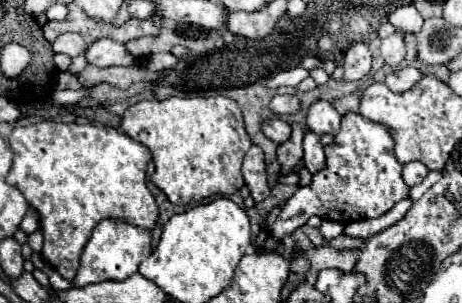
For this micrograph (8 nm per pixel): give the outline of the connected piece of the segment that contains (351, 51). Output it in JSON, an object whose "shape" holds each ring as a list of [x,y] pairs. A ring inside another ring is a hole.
{"shape":[[[355,43],[347,49],[343,59],[343,79],[345,81],[359,81],[371,69],[371,51],[365,43]]]}

